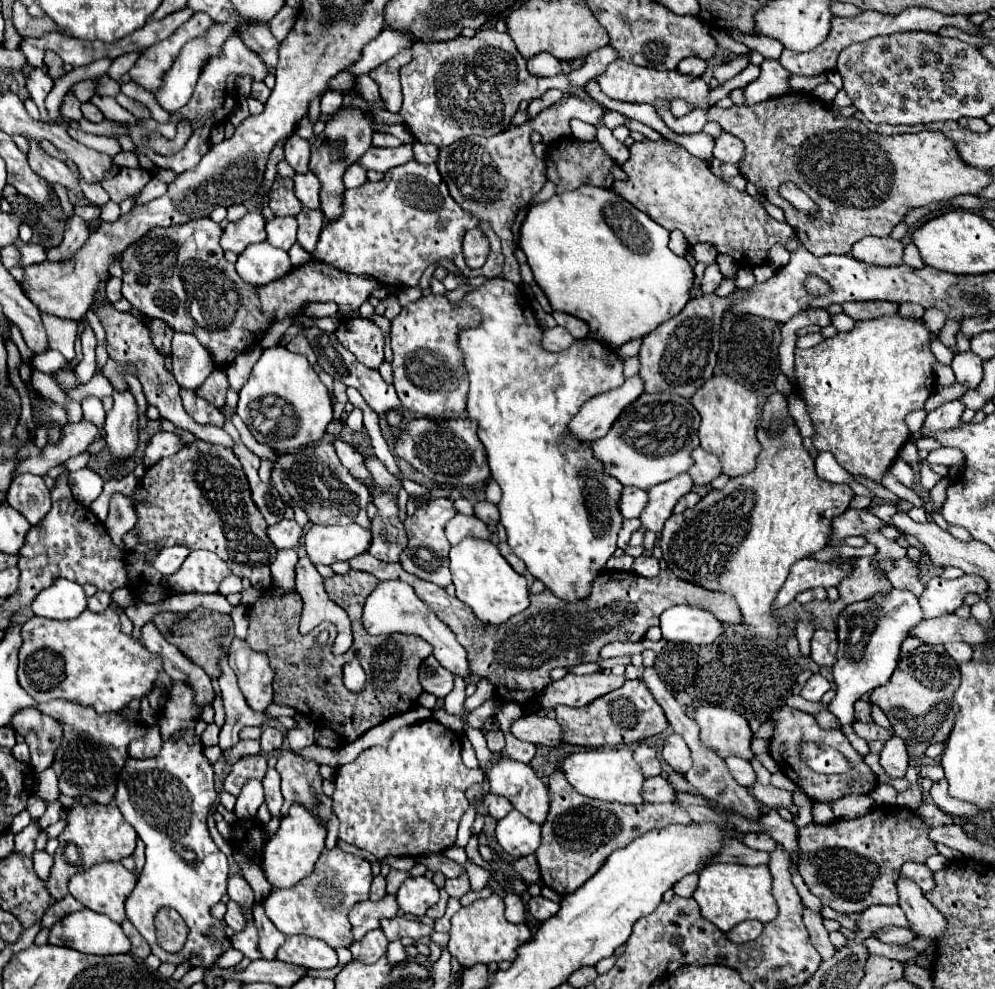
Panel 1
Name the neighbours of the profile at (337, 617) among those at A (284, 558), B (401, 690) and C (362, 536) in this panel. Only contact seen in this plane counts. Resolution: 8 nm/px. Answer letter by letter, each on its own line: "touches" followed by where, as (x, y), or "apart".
A: touches (295, 574)
B: touches (345, 612)
C: touches (310, 560)

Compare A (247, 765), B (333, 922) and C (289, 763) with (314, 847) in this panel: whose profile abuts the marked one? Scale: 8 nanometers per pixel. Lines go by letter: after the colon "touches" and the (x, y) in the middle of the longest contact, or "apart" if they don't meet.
A: apart
B: touches (304, 876)
C: touches (308, 809)

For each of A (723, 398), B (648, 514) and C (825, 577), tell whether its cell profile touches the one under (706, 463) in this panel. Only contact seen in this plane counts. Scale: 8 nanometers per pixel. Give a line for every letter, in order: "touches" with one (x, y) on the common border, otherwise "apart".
A: touches (713, 454)
B: touches (691, 477)
C: apart

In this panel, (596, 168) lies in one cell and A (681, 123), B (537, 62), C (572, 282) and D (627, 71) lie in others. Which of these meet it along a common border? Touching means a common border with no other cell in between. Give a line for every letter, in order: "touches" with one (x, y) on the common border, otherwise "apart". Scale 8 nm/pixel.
A: apart
B: apart
C: touches (583, 185)
D: apart

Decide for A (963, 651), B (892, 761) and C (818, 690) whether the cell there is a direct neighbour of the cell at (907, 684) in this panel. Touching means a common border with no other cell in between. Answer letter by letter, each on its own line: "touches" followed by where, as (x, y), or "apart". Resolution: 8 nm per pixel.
A: touches (949, 655)
B: touches (904, 743)
C: apart

